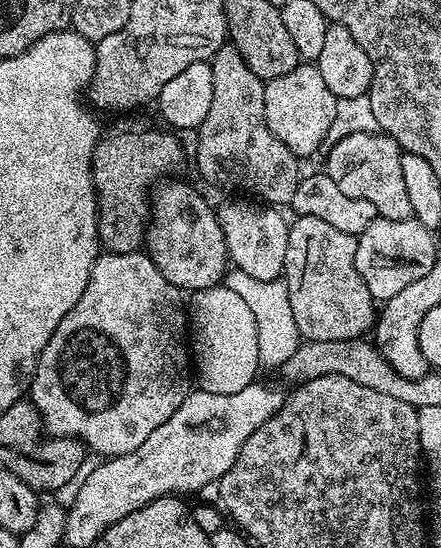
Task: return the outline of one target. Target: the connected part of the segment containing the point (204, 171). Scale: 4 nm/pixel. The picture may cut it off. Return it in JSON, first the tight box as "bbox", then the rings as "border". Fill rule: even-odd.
{"bbox":[194,42,300,205],"border":[[[229,42],[216,50],[208,63],[212,70],[212,107],[204,117],[204,122],[196,129],[198,145],[194,148],[194,160],[198,163],[199,174],[208,183],[227,188],[232,192],[230,194],[241,194],[265,205],[289,205],[300,179],[300,160],[292,150],[288,150],[288,146],[284,146],[284,142],[280,142],[280,138],[276,138],[276,134],[272,134],[272,130],[268,130],[268,122],[264,118],[264,81],[248,70],[248,62],[240,58],[240,50],[236,50]]]}

